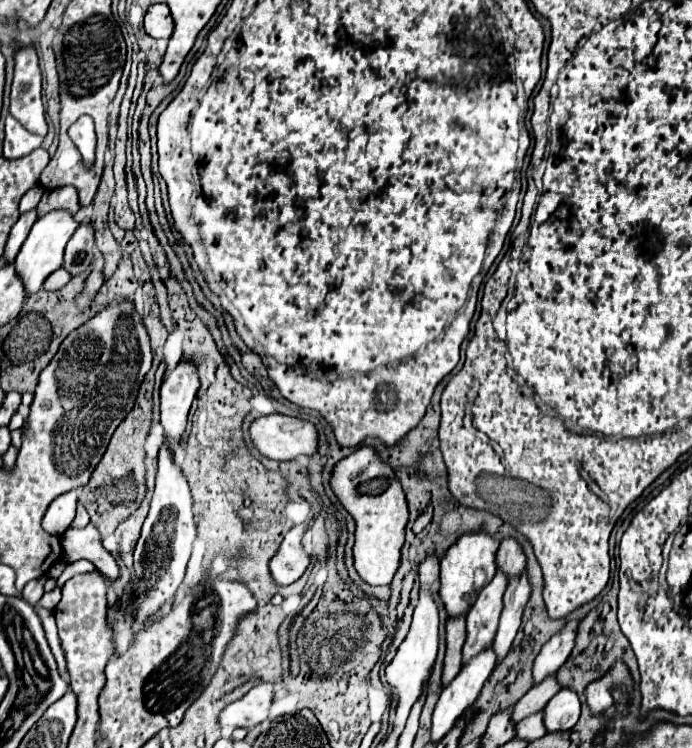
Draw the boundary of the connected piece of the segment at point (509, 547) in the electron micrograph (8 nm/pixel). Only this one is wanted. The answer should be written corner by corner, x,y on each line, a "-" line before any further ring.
511,536
503,538
497,552
497,568
503,570
509,578
513,578
513,576
519,576
525,566
527,566
527,558
521,544

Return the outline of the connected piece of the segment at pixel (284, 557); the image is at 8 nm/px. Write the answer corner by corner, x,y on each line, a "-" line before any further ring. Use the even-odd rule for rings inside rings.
311,522
293,526
287,532
279,552
273,556
273,560
269,564
271,576
279,586
287,586
287,584
293,584
295,580
299,580
311,562
309,554
303,550
303,544
301,544
303,534
309,528
309,524

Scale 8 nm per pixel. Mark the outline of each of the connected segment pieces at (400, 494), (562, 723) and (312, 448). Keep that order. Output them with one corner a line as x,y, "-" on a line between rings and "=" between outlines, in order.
363,444
351,456
341,460
331,478
331,486
347,508
347,512
357,522
355,534
355,568
359,576
371,584
391,584
399,564
401,564
401,548
405,544
405,526
409,522
409,508
405,500
405,492
401,488
399,478
389,462
383,462
373,446
=
561,688
545,706
547,732
571,730
581,714
581,702
575,690
=
269,414
251,424
251,440
257,450
273,460
313,456
319,446
317,428
301,418

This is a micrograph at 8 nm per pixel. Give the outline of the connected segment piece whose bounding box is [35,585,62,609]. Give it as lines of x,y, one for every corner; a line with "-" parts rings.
56,585
54,590
50,593
44,593
42,598
36,604
35,609
38,609
39,607
54,609
61,600
61,596
61,589

